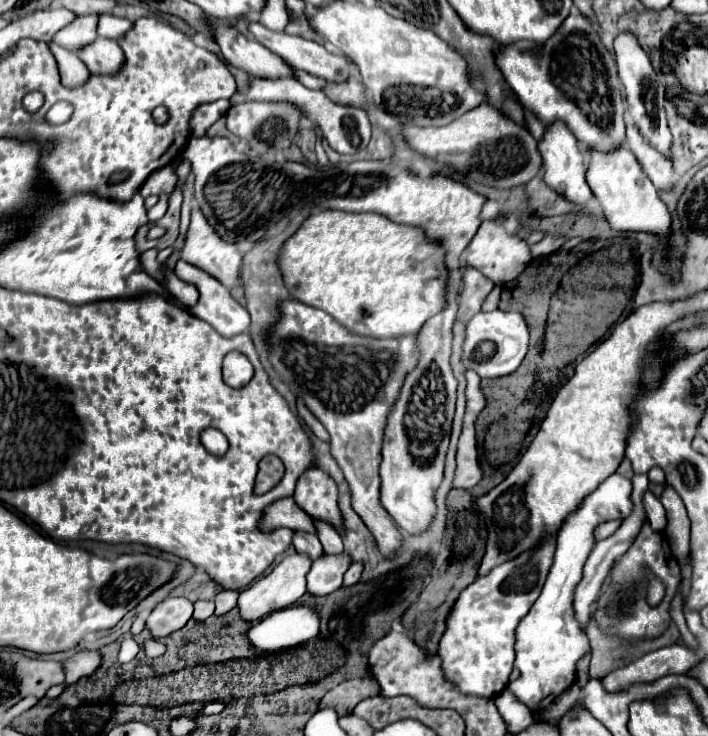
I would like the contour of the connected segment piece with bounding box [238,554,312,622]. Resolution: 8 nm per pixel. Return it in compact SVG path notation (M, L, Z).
M302 554L286 556L278 566L272 568L270 574L262 576L258 582L254 582L244 592L240 592L240 598L238 598L240 618L246 622L258 622L260 618L268 616L270 612L294 604L306 592L306 574L308 574L310 566L312 566L312 560L308 556L302 556Z

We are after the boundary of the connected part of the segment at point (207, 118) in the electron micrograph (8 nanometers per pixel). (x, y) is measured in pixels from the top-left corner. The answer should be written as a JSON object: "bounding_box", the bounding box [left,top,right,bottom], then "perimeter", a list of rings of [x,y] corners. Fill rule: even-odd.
{"bounding_box":[190,100,230,137],"perimeter":[[[218,100],[212,104],[202,104],[198,110],[194,110],[192,122],[190,122],[190,136],[202,137],[206,134],[206,130],[228,112],[230,102],[228,100]]]}

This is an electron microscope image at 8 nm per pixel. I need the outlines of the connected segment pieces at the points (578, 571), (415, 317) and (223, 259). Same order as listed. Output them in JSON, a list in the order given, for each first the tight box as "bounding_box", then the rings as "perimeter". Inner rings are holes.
[{"bounding_box":[508,474,632,712],"perimeter":[[[612,474],[606,482],[602,482],[594,492],[590,492],[580,502],[580,506],[564,520],[558,532],[558,548],[556,548],[554,564],[550,568],[542,594],[538,596],[530,612],[520,620],[516,628],[514,666],[520,670],[520,678],[516,682],[510,682],[508,690],[532,712],[544,710],[566,688],[574,684],[578,660],[590,654],[592,650],[588,644],[588,636],[584,634],[584,630],[580,628],[574,616],[574,606],[572,606],[574,588],[578,586],[578,580],[582,580],[582,568],[586,564],[586,556],[590,556],[596,544],[594,528],[606,520],[628,516],[632,508],[630,492],[632,492],[632,482],[620,474]],[[622,506],[626,506],[626,510]]]},{"bounding_box":[280,210,450,338],"perimeter":[[[326,210],[312,214],[282,246],[280,268],[290,294],[300,302],[328,312],[342,326],[356,334],[390,338],[418,332],[430,316],[436,316],[446,308],[446,290],[450,278],[444,258],[444,248],[428,240],[422,228],[396,224],[380,214]]]},{"bounding_box":[180,208,242,288],"perimeter":[[[192,208],[192,220],[186,232],[186,248],[182,248],[180,258],[210,272],[228,288],[240,284],[238,272],[242,254],[238,252],[236,244],[224,242],[214,228],[210,228],[198,208]]]}]

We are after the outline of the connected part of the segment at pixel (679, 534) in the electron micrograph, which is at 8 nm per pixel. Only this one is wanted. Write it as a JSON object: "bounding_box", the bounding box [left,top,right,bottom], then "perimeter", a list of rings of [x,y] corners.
{"bounding_box":[660,486,690,560],"perimeter":[[[666,486],[662,498],[660,498],[662,506],[666,508],[666,516],[668,516],[668,526],[666,526],[666,538],[670,542],[672,554],[676,560],[684,558],[688,554],[688,538],[690,538],[690,520],[684,508],[682,498],[670,488]]]}

